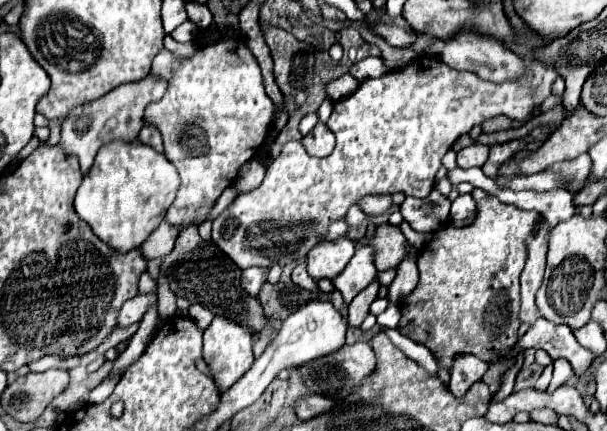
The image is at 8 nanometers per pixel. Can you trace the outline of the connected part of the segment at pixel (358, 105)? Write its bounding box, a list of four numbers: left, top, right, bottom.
[213,55,557,269]

